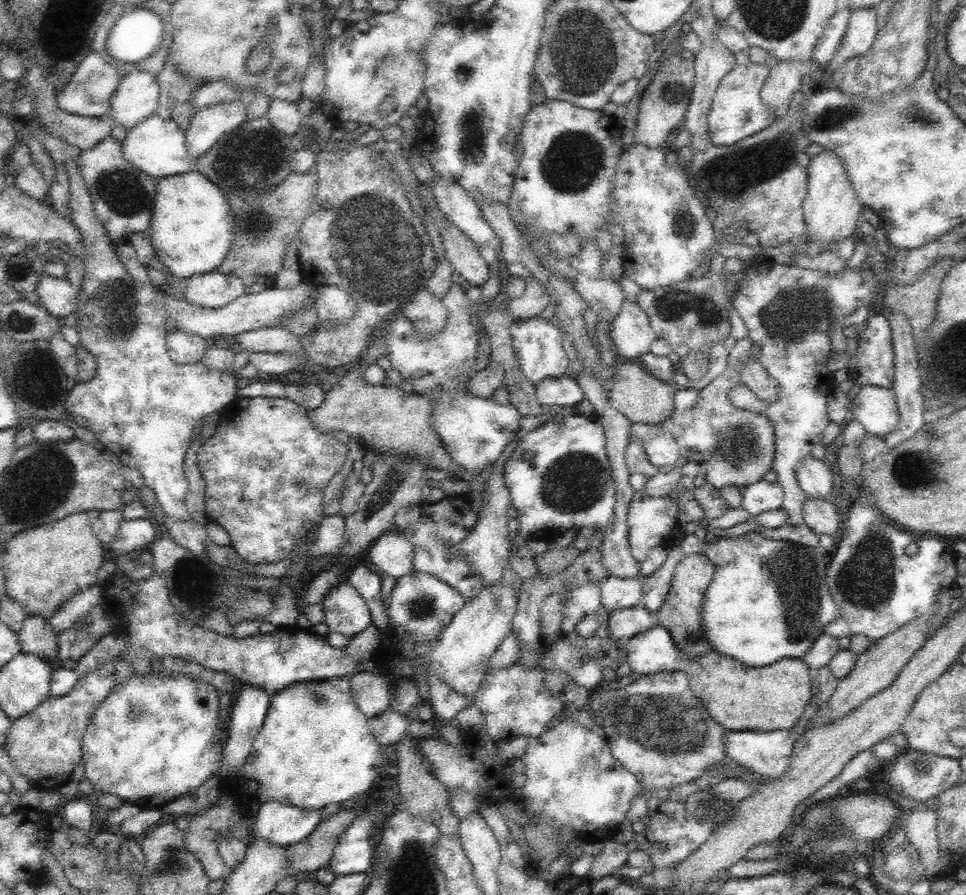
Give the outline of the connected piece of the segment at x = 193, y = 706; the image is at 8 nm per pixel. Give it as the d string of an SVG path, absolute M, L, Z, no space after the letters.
M168 673L134 674L108 693L88 721L81 740L84 776L94 785L94 791L120 796L140 809L162 808L179 796L195 792L221 768L223 745L216 736L218 712L218 692L210 683Z

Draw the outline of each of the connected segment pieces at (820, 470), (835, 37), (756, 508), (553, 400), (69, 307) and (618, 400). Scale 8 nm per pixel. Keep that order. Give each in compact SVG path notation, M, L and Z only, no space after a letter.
M811 455L804 458L796 468L796 478L807 498L826 499L831 495L832 472L823 460L816 460Z
M835 13L830 22L824 27L823 33L818 38L816 46L812 51L811 60L818 64L828 66L831 64L834 53L840 46L842 37L847 29L849 13Z
M765 479L754 482L741 491L743 493L741 507L754 516L767 510L781 508L785 493L778 481L769 482Z
M571 374L542 380L535 390L538 403L555 406L556 409L562 406L574 407L585 399L575 375Z
M43 275L36 286L38 306L62 319L77 310L78 292L66 277L52 278Z
M620 361L616 374L613 375L614 386L608 392L608 401L633 424L658 425L670 418L674 412L674 400L677 387L668 385L644 372L640 364Z

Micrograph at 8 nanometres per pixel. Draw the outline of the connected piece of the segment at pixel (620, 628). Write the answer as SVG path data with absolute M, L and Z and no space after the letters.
M642 606L616 610L609 616L609 633L612 640L632 638L653 627L652 612Z

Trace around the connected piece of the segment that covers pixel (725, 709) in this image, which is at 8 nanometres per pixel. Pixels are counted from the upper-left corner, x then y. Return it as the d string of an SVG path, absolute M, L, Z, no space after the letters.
M716 651L686 666L689 685L710 716L726 730L785 731L796 726L807 705L813 703L808 665L799 658L781 658L772 666L750 668Z

